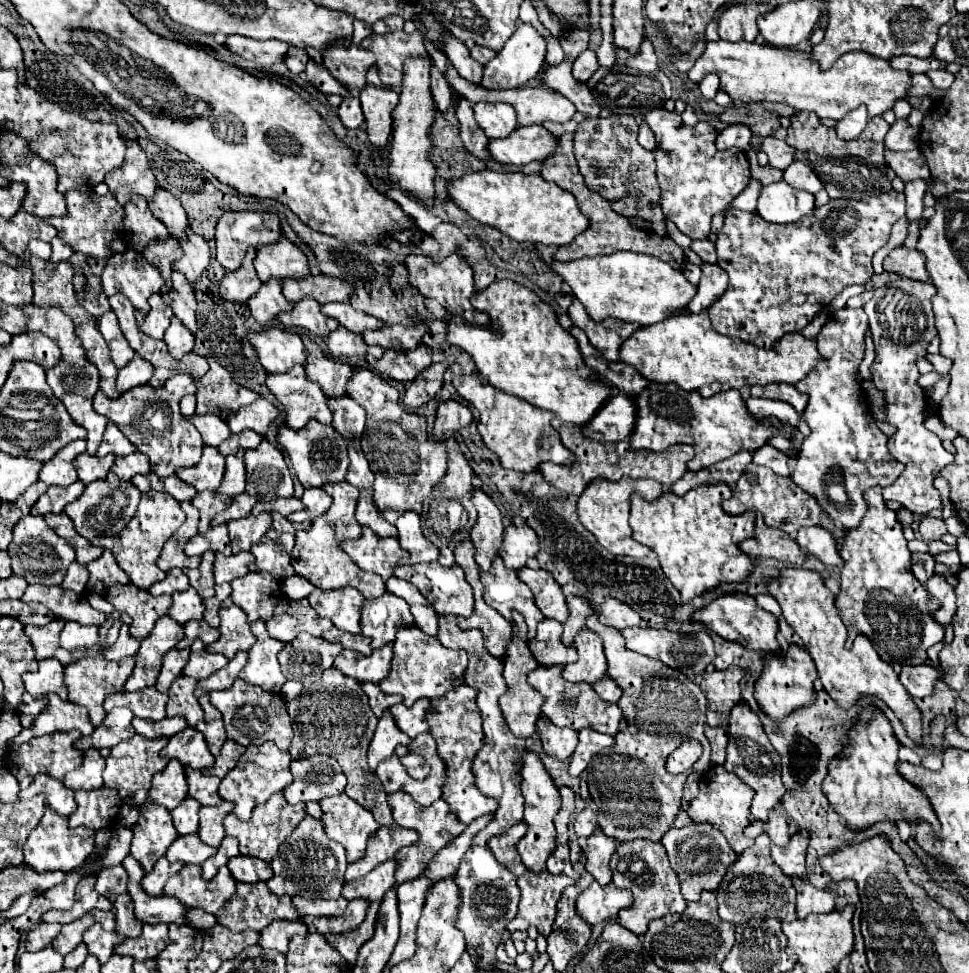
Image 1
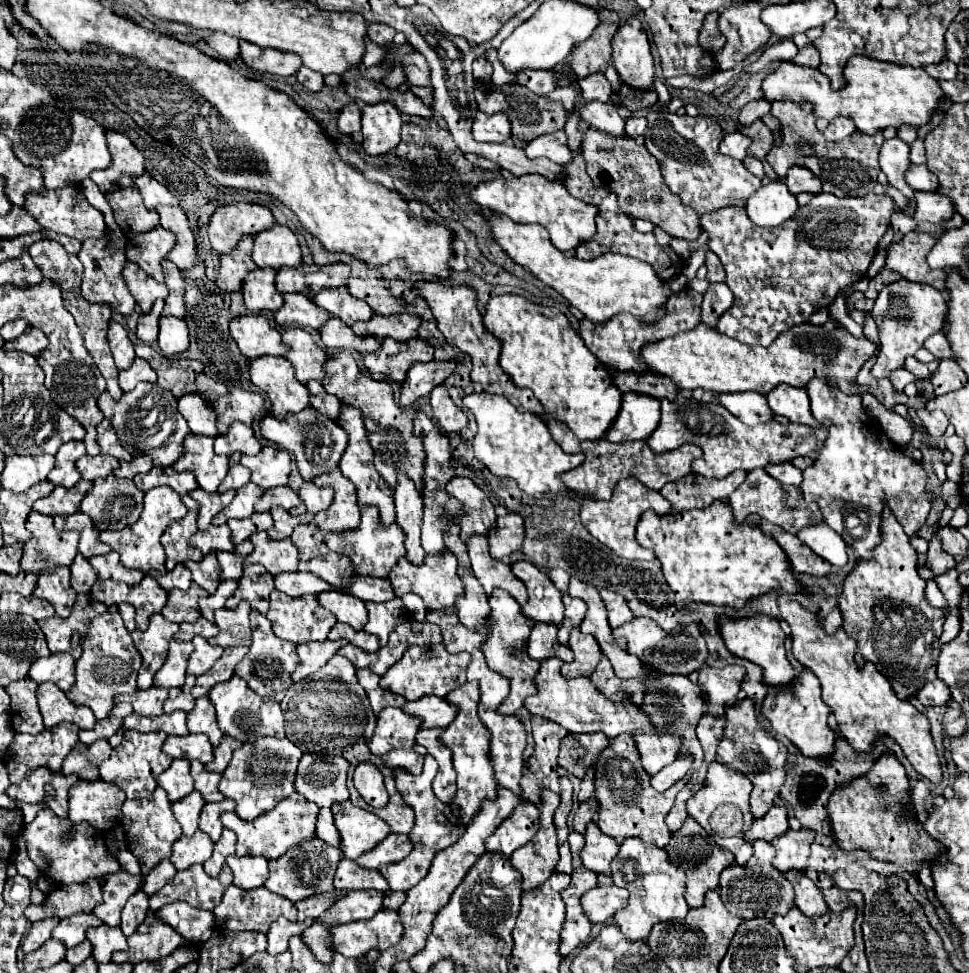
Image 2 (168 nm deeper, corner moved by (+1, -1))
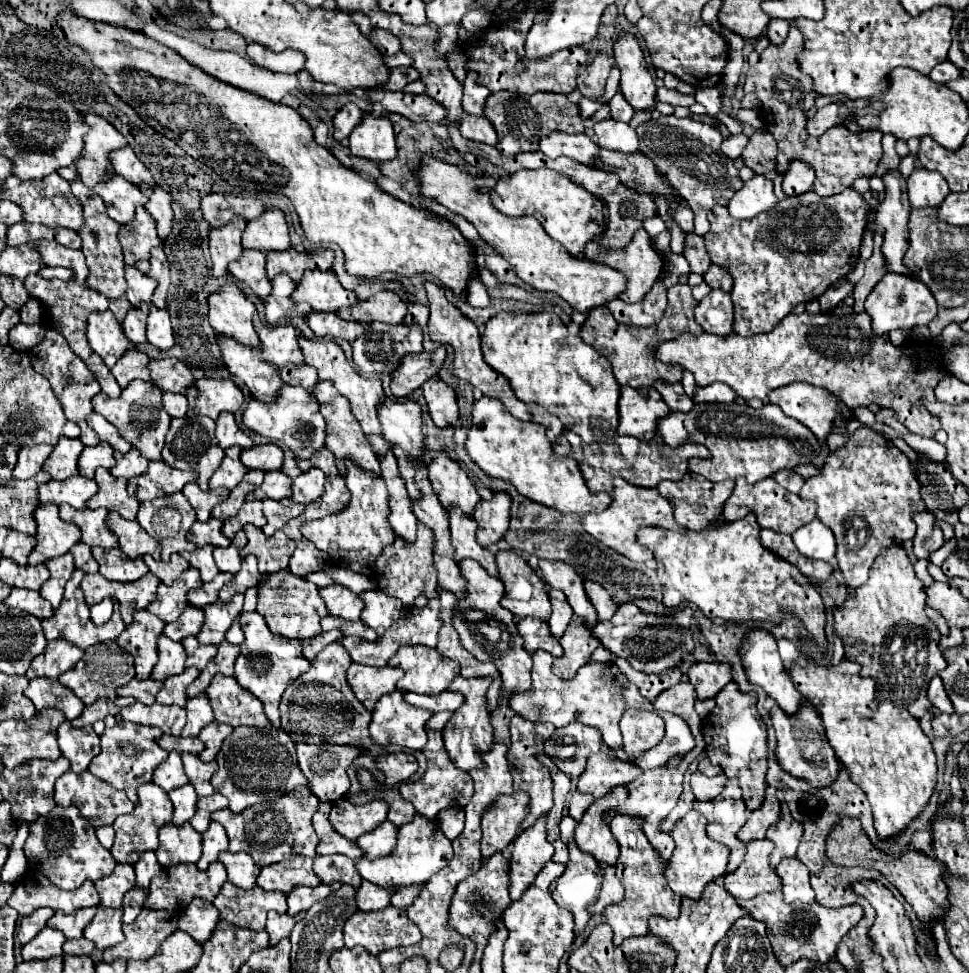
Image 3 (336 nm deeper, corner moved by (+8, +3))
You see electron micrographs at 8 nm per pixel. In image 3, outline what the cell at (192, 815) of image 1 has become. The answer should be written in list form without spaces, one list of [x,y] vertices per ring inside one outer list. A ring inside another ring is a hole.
[[[185,785],[179,789],[169,791],[169,799],[173,801],[175,813],[173,813],[173,823],[181,827],[195,815],[195,805],[197,805],[197,793],[193,791],[193,785]]]

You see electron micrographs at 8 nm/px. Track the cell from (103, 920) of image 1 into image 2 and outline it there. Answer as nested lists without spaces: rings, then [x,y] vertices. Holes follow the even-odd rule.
[[[120,869],[116,875],[108,875],[102,885],[104,901],[96,907],[94,913],[110,927],[120,925],[120,913],[124,909],[124,903],[130,895],[134,895],[140,889],[140,883],[140,875],[130,875],[124,869]]]

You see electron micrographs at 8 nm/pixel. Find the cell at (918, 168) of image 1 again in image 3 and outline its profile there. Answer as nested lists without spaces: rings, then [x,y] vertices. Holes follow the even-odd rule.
[[[915,169],[907,179],[911,207],[937,207],[949,195],[949,187],[941,173]]]

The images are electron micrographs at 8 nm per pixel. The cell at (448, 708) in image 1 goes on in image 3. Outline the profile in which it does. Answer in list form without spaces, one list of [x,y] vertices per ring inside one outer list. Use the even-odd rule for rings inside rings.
[[[457,677],[449,685],[449,691],[461,693],[465,697],[465,703],[457,711],[453,711],[449,723],[445,725],[443,741],[445,741],[451,763],[463,771],[485,767],[481,753],[485,753],[485,751],[489,751],[489,747],[493,747],[493,727],[489,723],[489,711],[485,707],[485,691],[489,689],[489,685],[491,685],[491,679],[487,679],[487,677],[475,677],[475,679]]]

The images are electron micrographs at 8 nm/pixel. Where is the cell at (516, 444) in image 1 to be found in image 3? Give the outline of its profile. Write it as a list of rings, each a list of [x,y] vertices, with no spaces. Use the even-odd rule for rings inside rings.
[[[481,397],[473,403],[473,425],[465,449],[489,477],[509,481],[527,499],[555,507],[561,513],[599,513],[611,503],[611,497],[607,493],[591,493],[587,489],[573,457],[555,455],[545,435],[545,427],[541,427],[539,423],[513,419],[513,415],[505,411],[505,405],[499,399]]]

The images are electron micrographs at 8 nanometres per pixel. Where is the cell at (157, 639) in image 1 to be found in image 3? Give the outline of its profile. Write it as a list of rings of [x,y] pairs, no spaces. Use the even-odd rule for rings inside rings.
[[[135,611],[133,623],[117,637],[117,643],[135,657],[137,679],[147,679],[157,663],[157,639],[163,635],[165,623],[149,611]]]

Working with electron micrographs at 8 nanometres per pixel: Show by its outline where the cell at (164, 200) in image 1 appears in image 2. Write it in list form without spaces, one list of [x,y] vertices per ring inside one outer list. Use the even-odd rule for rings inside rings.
[[[144,171],[142,175],[132,177],[132,179],[148,207],[156,209],[158,205],[178,205],[178,199],[162,183],[158,183],[150,173]]]

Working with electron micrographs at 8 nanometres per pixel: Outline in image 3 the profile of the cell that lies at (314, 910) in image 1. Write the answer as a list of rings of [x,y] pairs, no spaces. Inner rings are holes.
[[[317,885],[317,887],[297,887],[287,895],[287,903],[289,903],[289,915],[297,915],[301,911],[307,911],[313,903],[327,899],[331,893],[329,885]]]

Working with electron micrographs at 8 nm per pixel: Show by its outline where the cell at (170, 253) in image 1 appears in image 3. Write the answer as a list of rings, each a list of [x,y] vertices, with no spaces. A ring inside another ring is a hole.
[[[137,207],[137,217],[133,223],[121,227],[119,241],[125,263],[147,275],[151,249],[161,247],[161,239],[157,237],[157,225],[153,223],[153,217],[143,207]]]

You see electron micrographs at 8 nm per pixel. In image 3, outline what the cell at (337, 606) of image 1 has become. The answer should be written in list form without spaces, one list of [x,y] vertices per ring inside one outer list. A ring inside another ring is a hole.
[[[331,585],[321,589],[321,599],[325,601],[331,615],[349,621],[357,621],[363,609],[363,601],[341,585]]]

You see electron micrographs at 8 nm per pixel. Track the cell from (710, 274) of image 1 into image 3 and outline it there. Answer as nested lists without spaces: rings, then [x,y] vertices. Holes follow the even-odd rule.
[[[713,289],[705,299],[695,307],[695,319],[703,331],[713,335],[731,335],[733,323],[733,303],[727,291]]]

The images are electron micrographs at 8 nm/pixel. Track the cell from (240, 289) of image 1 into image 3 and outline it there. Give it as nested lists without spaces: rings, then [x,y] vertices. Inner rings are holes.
[[[233,217],[225,227],[211,229],[209,233],[209,251],[213,261],[213,275],[223,277],[229,273],[227,265],[241,257],[241,233],[245,231],[247,221],[243,217]]]

